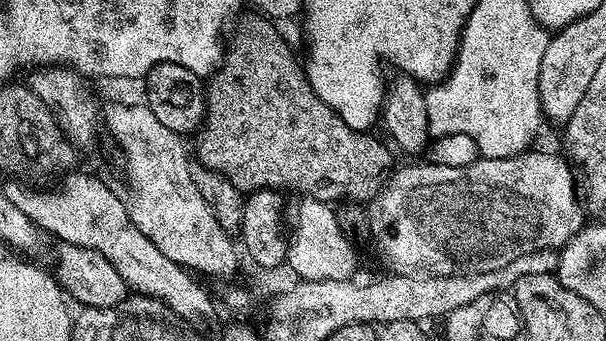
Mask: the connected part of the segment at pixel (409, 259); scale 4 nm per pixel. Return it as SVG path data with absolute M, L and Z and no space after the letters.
M528 149L519 155L505 157L504 159L485 159L475 157L472 163L467 163L464 167L454 167L451 163L415 163L412 167L403 167L394 172L387 181L387 186L382 191L375 194L374 199L366 204L365 212L368 225L370 227L370 242L375 242L379 246L381 254L387 258L388 268L399 273L419 273L424 269L435 269L438 263L455 262L459 269L466 269L471 273L482 273L484 271L496 271L509 261L517 261L517 257L525 257L525 253L534 251L545 251L548 249L561 249L565 244L583 230L585 220L583 220L584 208L575 204L577 199L577 175L572 164L568 162L562 154L554 155L551 151L535 151Z

